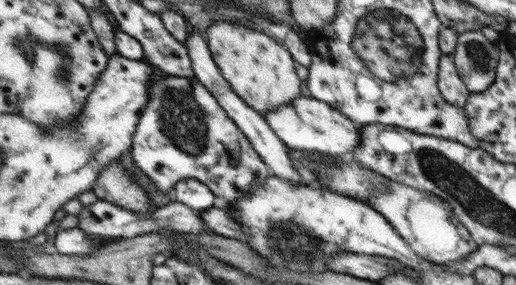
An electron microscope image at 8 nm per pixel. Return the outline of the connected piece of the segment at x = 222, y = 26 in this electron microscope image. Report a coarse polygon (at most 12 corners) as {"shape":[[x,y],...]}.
{"shape":[[220,21],[205,34],[222,78],[261,114],[301,82],[288,51]]}

